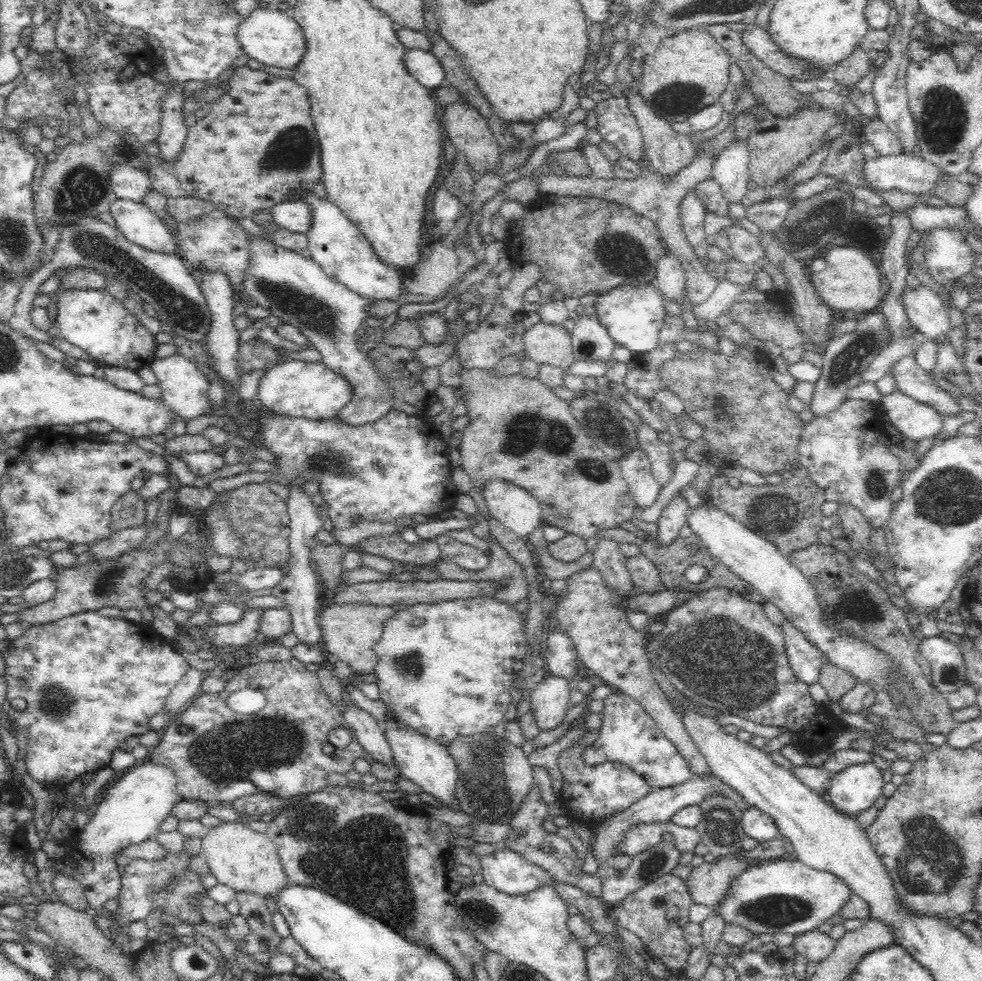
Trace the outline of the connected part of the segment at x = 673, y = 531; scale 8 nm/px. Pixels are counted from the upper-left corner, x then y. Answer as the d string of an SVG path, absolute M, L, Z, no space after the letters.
M681 489L680 492L673 495L661 512L657 522L659 531L655 539L656 543L667 545L674 542L675 538L678 537L680 528L688 522L688 516L690 516L690 504L686 501Z

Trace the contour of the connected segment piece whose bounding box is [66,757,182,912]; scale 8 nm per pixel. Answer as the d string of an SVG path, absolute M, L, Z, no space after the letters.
M147 757L126 770L110 788L106 787L102 801L97 804L96 814L90 816L82 833L73 836L76 839L75 855L70 856L69 851L66 854L82 867L81 873L72 877L84 885L89 911L103 911L102 904L108 898L117 898L121 890L121 878L114 863L114 852L130 844L140 844L159 833L160 824L168 818L171 808L182 800L176 784L174 770Z

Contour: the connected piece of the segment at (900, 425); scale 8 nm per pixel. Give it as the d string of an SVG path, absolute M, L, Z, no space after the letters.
M900 389L882 394L885 413L888 414L902 438L919 440L930 438L942 430L942 414L930 405L904 394Z

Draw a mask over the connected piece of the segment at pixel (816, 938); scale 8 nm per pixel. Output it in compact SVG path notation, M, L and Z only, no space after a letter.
M813 928L811 931L793 935L787 948L793 948L796 956L804 957L807 963L818 964L829 956L835 944L836 941L829 933Z

